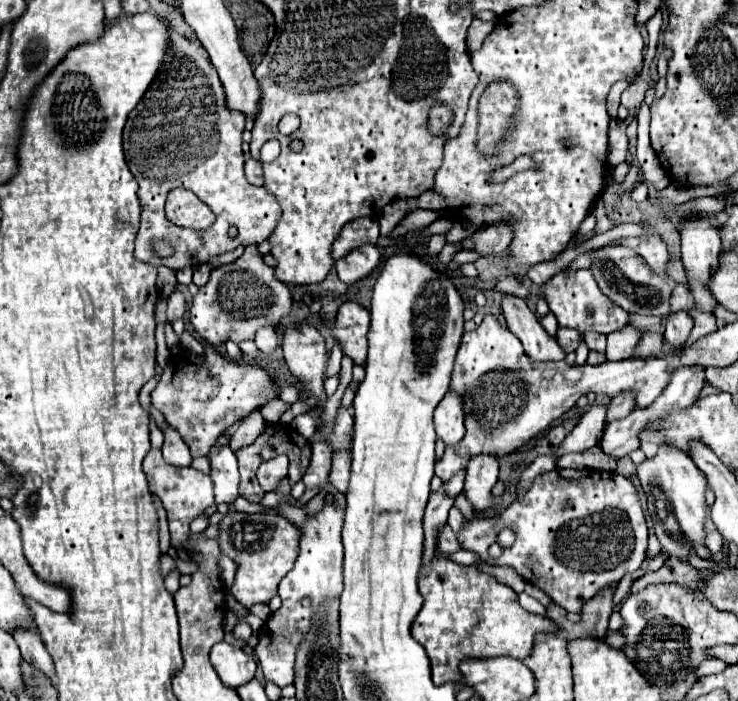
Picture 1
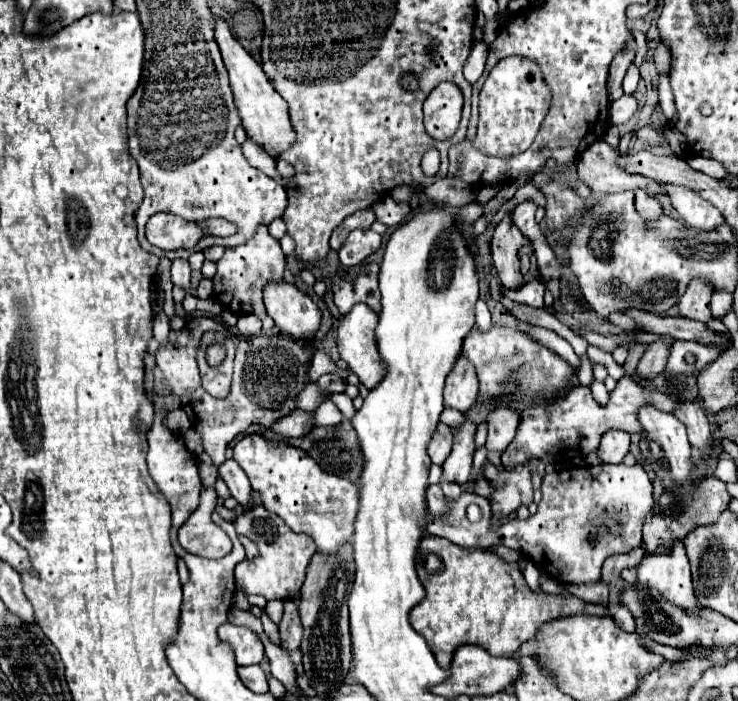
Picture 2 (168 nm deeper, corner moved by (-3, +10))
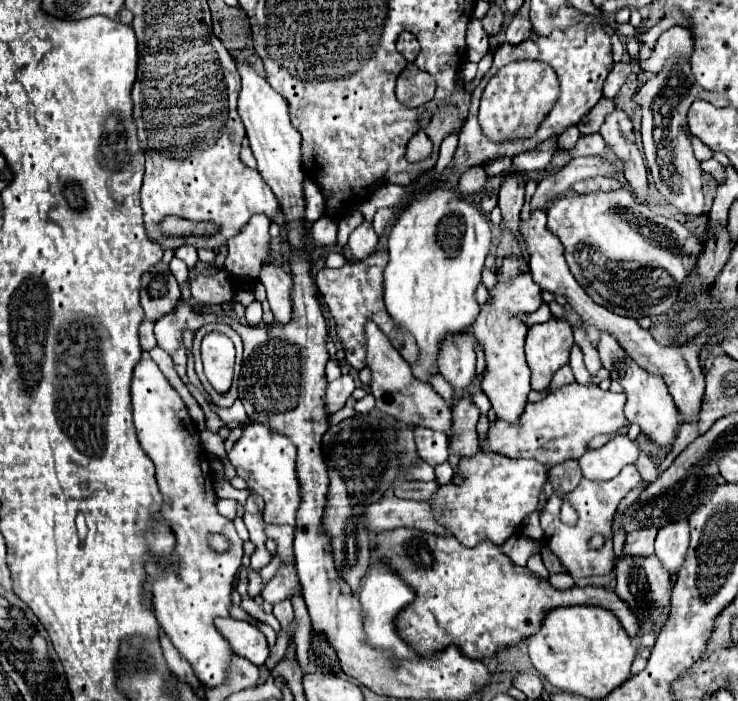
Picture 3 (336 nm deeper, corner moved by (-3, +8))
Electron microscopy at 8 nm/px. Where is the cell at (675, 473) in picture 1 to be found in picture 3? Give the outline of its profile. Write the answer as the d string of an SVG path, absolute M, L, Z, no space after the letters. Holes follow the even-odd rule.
M601 333L601 341L599 341L597 351L601 355L603 367L611 371L611 379L617 379L625 389L625 395L627 395L625 417L629 419L629 423L637 423L641 427L641 433L649 441L657 443L659 447L667 447L667 445L675 443L677 431L679 431L677 407L675 407L671 395L667 393L663 379L659 379L657 375L651 375L645 369L641 369L639 365L635 365L635 361L627 353L623 353L619 343L607 333Z

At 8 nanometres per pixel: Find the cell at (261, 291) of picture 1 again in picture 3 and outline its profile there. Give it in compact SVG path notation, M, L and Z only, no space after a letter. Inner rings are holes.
M255 215L235 239L227 241L225 271L231 277L235 291L253 291L257 285L259 271L269 261L269 225L271 221L267 217Z

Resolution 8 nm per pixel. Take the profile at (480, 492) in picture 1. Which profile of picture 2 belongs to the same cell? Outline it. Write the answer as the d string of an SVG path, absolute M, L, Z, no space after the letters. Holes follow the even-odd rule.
M497 405L489 415L487 415L487 425L489 425L489 437L487 437L487 451L497 451L503 453L503 449L513 441L517 427L519 427L521 415L517 411L511 411L509 407Z

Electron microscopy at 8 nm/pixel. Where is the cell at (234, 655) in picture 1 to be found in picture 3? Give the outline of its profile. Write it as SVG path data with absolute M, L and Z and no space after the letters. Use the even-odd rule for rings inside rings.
M219 617L215 619L215 627L229 641L235 655L249 659L257 667L261 667L267 661L269 657L267 639L255 625L247 621L237 621L233 617L227 617L227 619Z

